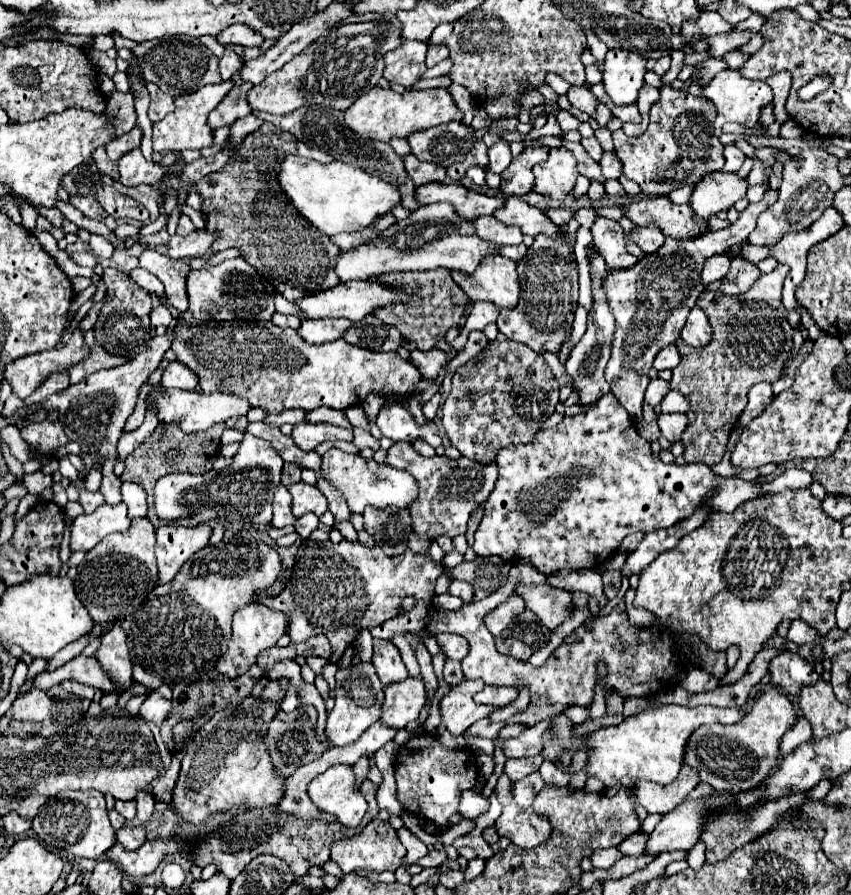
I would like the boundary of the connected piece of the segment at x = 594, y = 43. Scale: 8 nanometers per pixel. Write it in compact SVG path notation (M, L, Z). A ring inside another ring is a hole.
M586 28L586 36L588 36L588 48L590 48L590 52L596 56L596 60L598 60L598 68L604 70L604 56L606 56L606 52L608 52L606 44L600 42L600 40L596 38L596 34L594 34L594 30L590 30L590 28Z

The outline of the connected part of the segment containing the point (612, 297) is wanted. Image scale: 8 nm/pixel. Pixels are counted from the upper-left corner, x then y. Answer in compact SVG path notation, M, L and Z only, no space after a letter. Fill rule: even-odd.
M768 190L758 204L748 204L748 208L740 212L738 220L724 230L706 232L688 240L666 238L662 248L658 248L652 254L644 254L644 258L640 258L634 266L606 270L606 276L602 278L602 290L606 294L610 312L616 318L616 332L612 338L612 356L606 366L606 380L610 384L612 394L626 408L634 422L642 420L642 402L646 386L650 384L648 372L652 368L654 356L662 346L668 346L678 340L680 330L686 324L688 312L692 310L696 298L704 290L700 272L706 260L746 240L756 226L756 218L776 198L778 192Z

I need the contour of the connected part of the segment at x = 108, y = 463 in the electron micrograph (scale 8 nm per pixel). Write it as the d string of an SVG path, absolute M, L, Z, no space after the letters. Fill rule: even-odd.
M172 332L162 334L162 336L154 336L148 342L148 350L140 352L138 356L128 360L126 364L110 368L110 370L94 372L94 374L86 376L80 384L68 386L64 392L52 394L42 402L42 410L46 410L46 412L58 410L60 412L60 422L62 422L68 438L74 438L74 442L78 442L84 452L102 458L104 464L102 464L100 492L108 504L118 504L122 500L120 498L122 480L114 474L114 464L118 458L116 444L118 444L120 436L124 434L122 430L124 430L128 416L134 412L142 384L158 368L164 352L170 348L170 338L172 338Z

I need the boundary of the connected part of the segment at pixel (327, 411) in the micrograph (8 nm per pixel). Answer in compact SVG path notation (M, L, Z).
M316 408L316 410L310 410L306 414L306 420L308 422L330 422L330 424L336 424L336 426L342 426L342 428L348 428L352 430L352 424L348 422L348 418L344 416L344 412L338 412L334 408Z

